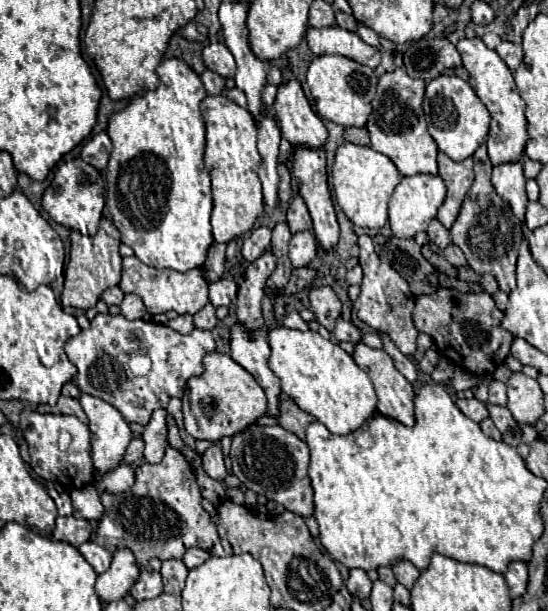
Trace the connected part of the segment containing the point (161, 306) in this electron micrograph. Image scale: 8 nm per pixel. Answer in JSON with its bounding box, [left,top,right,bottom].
[119,257,209,315]

